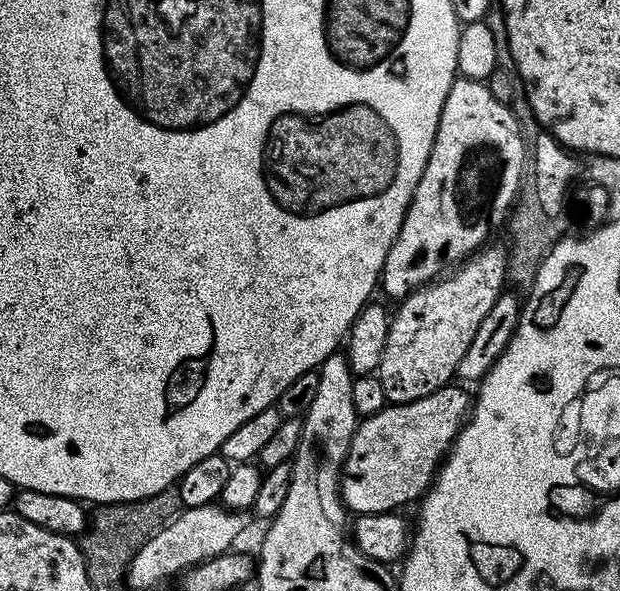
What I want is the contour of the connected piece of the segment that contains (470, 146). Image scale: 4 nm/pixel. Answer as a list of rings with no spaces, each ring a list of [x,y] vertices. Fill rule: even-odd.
[[[464,78],[454,80],[443,102],[427,166],[419,178],[419,186],[415,186],[413,200],[409,203],[409,209],[403,218],[403,226],[391,250],[387,250],[379,281],[380,287],[385,287],[385,292],[389,296],[407,297],[438,279],[450,266],[486,247],[490,243],[489,235],[500,224],[502,227],[509,220],[510,212],[522,191],[521,179],[524,176],[526,179],[527,140],[510,105],[499,102],[485,82]]]

